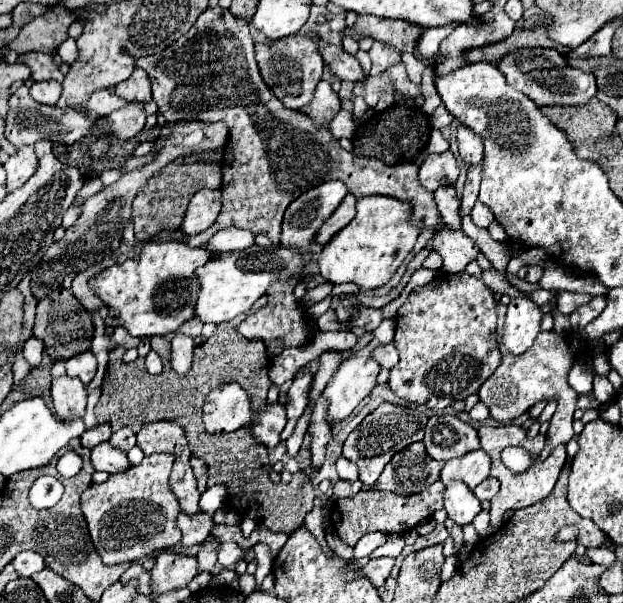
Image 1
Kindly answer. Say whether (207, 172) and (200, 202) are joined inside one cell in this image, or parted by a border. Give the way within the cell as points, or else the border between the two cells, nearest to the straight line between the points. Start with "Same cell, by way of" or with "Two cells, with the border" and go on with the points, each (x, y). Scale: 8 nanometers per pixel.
Two cells, with the border (180, 229), (191, 197), (201, 191), (201, 189), (220, 189)

